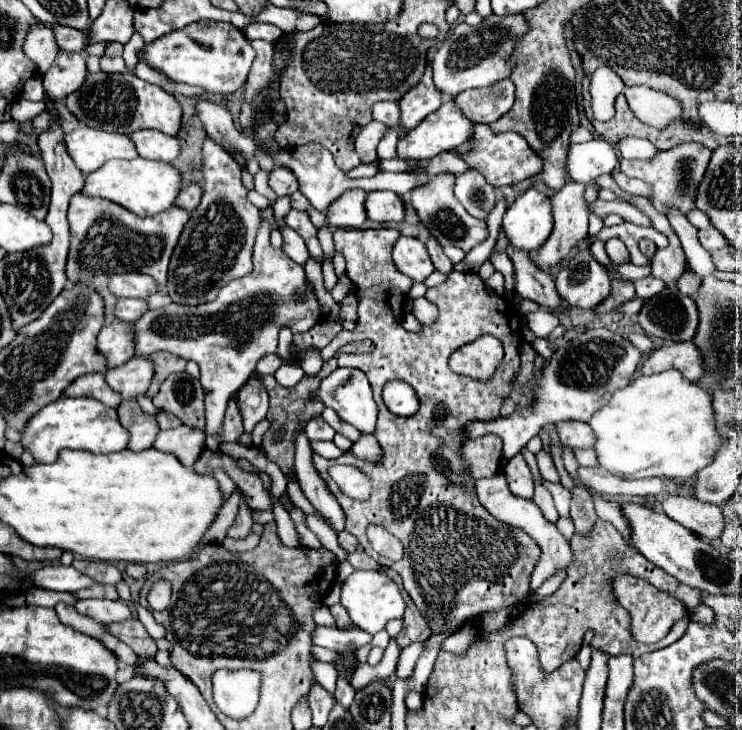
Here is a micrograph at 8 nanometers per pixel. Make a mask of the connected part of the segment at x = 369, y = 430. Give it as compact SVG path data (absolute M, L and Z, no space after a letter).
M338 367L322 381L316 397L332 407L344 421L354 425L362 435L372 435L376 431L378 405L362 371Z

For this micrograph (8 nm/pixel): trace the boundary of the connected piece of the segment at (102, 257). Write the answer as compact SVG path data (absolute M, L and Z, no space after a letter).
M76 193L68 205L68 221L72 231L72 245L66 263L66 275L70 283L88 281L98 273L126 273L138 271L152 275L160 287L166 285L168 261L172 249L188 221L188 213L180 207L170 207L164 213L152 217L136 217L122 205L116 205L102 197L90 197Z

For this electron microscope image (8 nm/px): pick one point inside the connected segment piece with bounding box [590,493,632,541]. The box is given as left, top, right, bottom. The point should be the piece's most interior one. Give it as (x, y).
(607, 509)

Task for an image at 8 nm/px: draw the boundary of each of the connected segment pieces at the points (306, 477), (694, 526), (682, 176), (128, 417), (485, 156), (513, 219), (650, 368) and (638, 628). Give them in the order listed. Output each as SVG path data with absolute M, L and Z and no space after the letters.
M304 432L296 434L296 463L294 463L294 467L298 473L302 493L308 497L308 501L314 505L316 511L320 511L326 519L332 521L332 527L336 531L342 531L346 517L344 517L342 507L338 505L336 497L330 493L330 489L326 487L326 483L314 469L313 451L307 439Z
M668 495L660 505L668 517L706 539L718 539L726 525L720 505L704 503L694 495Z
M682 143L678 147L672 147L668 151L658 151L652 159L620 159L620 171L628 177L636 177L646 181L652 187L652 195L646 197L656 211L668 213L670 209L682 211L682 215L688 215L692 209L696 209L696 193L700 187L700 181L706 173L708 161L712 157L712 149L708 149L702 143Z
M134 399L122 401L122 405L118 405L118 419L130 433L128 449L144 451L154 445L156 435L160 433L158 419L156 419L156 415L144 413Z
M486 123L476 125L472 149L466 153L458 153L458 157L462 161L466 161L472 169L480 171L492 187L514 185L516 181L522 181L522 179L532 177L538 171L542 171L542 157L526 143L526 139L520 133L516 133L516 131L496 133Z
M538 189L522 193L506 211L502 223L512 247L536 251L552 233L552 201Z
M670 341L650 353L650 357L644 361L642 373L654 375L670 367L680 369L686 379L698 381L704 373L704 357L694 341L678 341L678 343Z
M620 573L614 579L614 593L616 593L620 605L630 611L632 635L634 635L636 641L642 641L642 643L656 643L656 641L660 641L672 629L674 623L678 623L684 617L688 617L688 611L682 605L682 601L672 597L668 591L656 589L648 581L632 577L632 575L626 575L626 573L624 575Z

